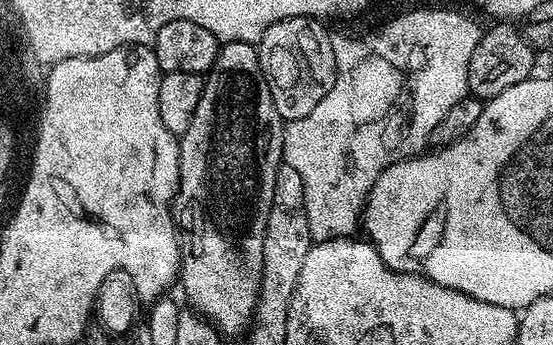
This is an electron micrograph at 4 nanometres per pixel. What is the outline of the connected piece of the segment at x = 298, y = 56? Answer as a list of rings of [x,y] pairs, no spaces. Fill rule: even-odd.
[[[307,16],[281,19],[256,44],[257,56],[265,74],[275,109],[282,120],[288,121],[307,117],[323,97],[335,85],[337,62],[329,40],[331,31],[322,20],[309,19]]]

